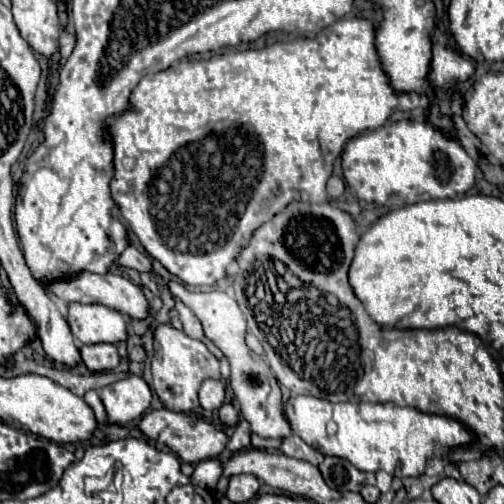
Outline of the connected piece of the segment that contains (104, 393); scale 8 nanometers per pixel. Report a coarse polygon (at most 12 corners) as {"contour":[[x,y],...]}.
{"contour":[[140,376],[104,386],[108,422],[126,426],[148,410],[152,392]]}

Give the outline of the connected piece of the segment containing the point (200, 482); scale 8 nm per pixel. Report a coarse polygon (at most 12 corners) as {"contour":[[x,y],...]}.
{"contour":[[204,460],[190,480],[194,486],[212,490],[222,476],[218,460]]}

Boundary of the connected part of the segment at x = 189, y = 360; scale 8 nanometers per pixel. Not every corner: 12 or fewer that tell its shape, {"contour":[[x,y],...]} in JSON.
{"contour":[[154,328],[152,378],[164,408],[198,406],[200,384],[220,380],[202,340]]}

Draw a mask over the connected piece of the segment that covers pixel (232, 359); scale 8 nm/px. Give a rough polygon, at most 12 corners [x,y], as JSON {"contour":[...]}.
{"contour":[[168,288],[230,362],[242,416],[262,438],[292,434],[270,366],[246,344],[226,292]]}

